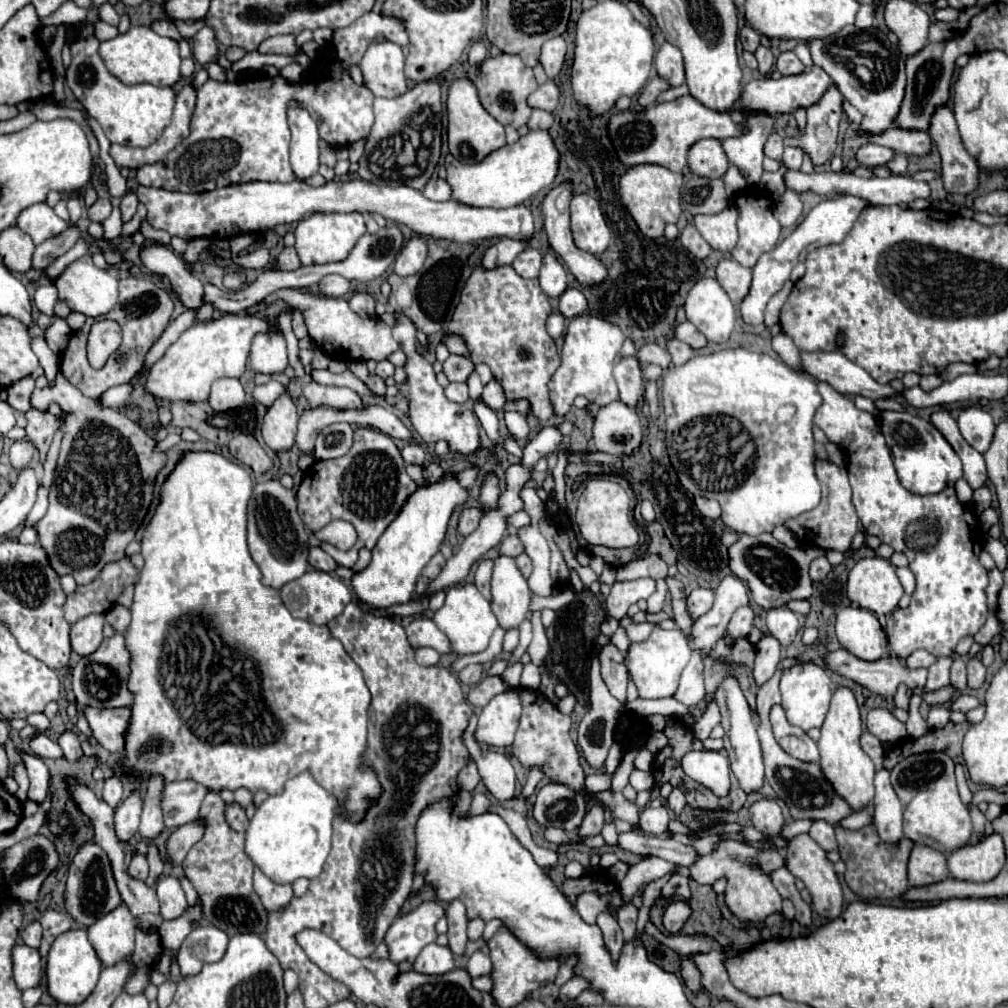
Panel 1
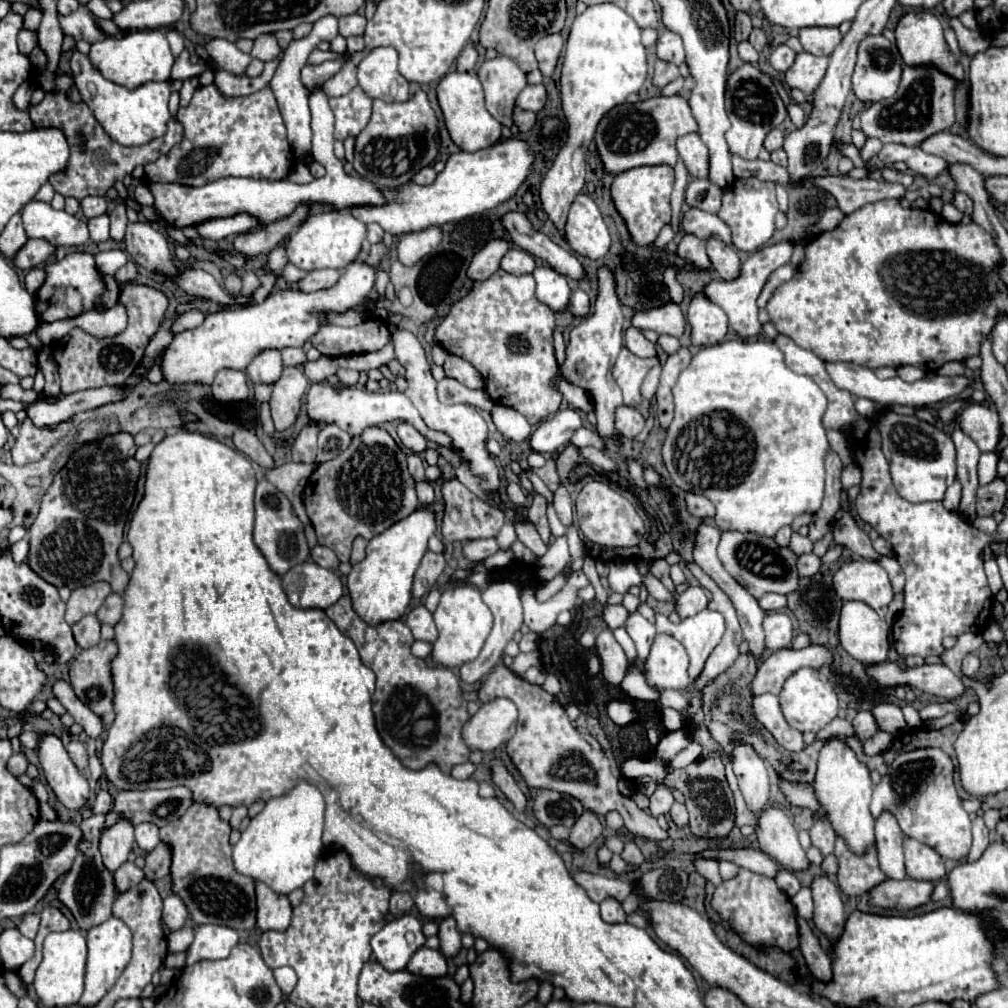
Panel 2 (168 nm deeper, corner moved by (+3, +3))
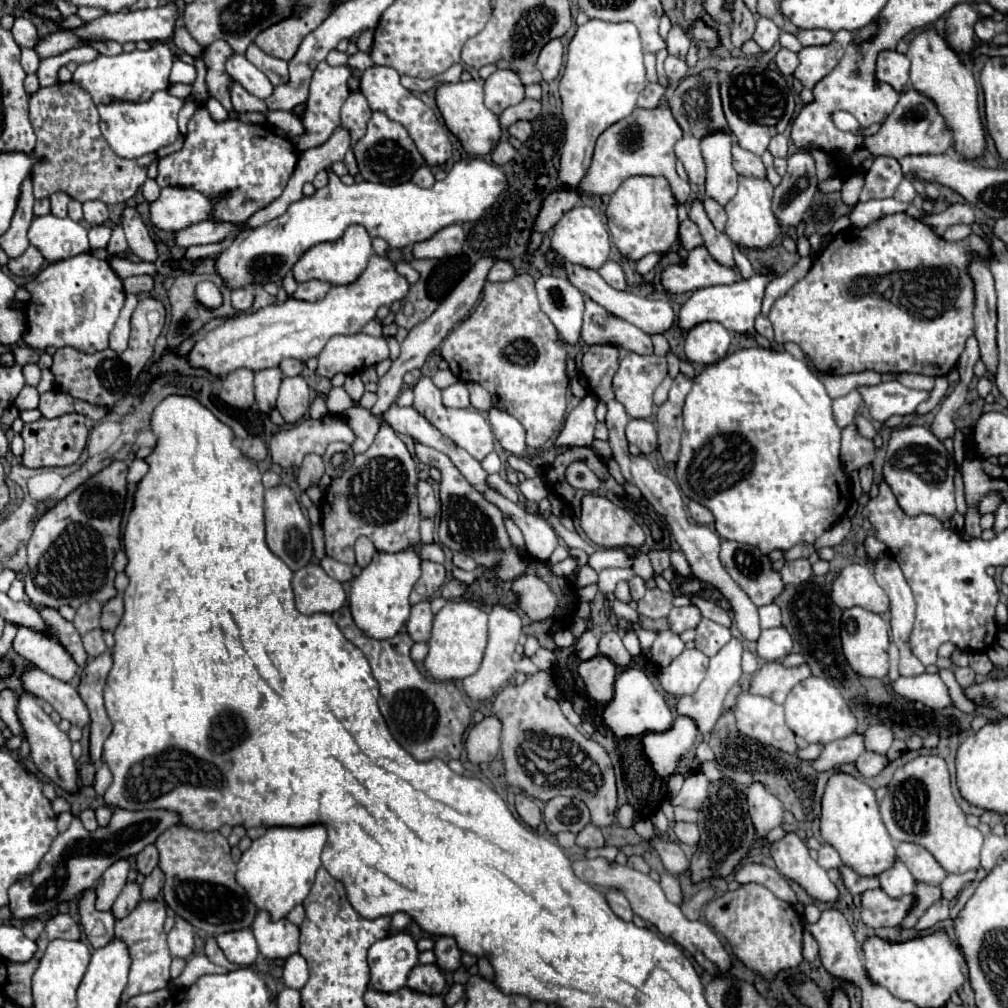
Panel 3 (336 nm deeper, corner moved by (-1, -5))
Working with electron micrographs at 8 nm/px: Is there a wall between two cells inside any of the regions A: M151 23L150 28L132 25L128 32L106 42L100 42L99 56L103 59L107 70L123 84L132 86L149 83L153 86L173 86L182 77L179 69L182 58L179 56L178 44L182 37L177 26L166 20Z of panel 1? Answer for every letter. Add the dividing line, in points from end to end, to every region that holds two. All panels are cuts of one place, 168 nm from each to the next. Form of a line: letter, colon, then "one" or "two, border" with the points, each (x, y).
A: two, border (151, 27), (156, 33), (177, 41)

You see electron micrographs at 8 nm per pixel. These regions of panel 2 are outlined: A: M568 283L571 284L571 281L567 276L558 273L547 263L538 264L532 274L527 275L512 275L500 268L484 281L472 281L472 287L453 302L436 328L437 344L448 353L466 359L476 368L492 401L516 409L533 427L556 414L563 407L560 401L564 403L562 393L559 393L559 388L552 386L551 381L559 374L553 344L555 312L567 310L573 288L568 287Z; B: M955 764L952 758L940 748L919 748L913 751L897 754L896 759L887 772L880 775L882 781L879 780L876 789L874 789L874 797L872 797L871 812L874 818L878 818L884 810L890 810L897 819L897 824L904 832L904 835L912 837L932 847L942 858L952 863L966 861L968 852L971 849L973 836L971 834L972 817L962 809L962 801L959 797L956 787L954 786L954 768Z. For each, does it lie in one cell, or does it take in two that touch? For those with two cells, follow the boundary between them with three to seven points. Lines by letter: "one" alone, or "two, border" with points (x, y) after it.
A: two, border (531, 274), (535, 284), (535, 297), (554, 312)
B: one

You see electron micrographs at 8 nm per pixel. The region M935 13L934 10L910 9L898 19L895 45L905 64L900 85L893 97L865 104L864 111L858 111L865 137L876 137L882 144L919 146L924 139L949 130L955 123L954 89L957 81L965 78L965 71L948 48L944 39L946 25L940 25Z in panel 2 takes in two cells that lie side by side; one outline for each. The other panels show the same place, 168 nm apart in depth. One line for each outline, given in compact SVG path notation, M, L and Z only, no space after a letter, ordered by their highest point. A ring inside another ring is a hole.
M921 8L910 9L898 19L898 25L895 28L896 42L898 51L903 59L903 63L908 66L918 66L923 64L931 64L934 67L944 71L952 76L955 80L960 81L965 78L964 70L961 63L956 60L956 56L952 54L948 44L944 39L944 31L946 25L940 25L938 17L934 15L934 10L924 10Z
M931 64L903 66L900 85L893 97L865 104L858 111L865 137L876 137L882 144L919 146L924 139L944 132L955 123L954 89L957 80Z

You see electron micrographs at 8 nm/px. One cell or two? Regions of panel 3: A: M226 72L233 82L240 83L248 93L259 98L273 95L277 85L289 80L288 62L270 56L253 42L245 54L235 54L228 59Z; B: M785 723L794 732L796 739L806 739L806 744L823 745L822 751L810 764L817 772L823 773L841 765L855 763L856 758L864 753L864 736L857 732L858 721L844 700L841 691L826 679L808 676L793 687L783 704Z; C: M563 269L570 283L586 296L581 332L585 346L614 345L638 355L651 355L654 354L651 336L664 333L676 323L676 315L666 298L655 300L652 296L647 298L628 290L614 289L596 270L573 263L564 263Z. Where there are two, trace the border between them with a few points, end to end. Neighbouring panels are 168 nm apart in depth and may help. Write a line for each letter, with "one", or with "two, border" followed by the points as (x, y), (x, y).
A: two, border (245, 54), (259, 70), (274, 86)
B: two, border (856, 732), (836, 738), (823, 745)
C: two, border (586, 297), (592, 298), (610, 312), (635, 324), (651, 335)

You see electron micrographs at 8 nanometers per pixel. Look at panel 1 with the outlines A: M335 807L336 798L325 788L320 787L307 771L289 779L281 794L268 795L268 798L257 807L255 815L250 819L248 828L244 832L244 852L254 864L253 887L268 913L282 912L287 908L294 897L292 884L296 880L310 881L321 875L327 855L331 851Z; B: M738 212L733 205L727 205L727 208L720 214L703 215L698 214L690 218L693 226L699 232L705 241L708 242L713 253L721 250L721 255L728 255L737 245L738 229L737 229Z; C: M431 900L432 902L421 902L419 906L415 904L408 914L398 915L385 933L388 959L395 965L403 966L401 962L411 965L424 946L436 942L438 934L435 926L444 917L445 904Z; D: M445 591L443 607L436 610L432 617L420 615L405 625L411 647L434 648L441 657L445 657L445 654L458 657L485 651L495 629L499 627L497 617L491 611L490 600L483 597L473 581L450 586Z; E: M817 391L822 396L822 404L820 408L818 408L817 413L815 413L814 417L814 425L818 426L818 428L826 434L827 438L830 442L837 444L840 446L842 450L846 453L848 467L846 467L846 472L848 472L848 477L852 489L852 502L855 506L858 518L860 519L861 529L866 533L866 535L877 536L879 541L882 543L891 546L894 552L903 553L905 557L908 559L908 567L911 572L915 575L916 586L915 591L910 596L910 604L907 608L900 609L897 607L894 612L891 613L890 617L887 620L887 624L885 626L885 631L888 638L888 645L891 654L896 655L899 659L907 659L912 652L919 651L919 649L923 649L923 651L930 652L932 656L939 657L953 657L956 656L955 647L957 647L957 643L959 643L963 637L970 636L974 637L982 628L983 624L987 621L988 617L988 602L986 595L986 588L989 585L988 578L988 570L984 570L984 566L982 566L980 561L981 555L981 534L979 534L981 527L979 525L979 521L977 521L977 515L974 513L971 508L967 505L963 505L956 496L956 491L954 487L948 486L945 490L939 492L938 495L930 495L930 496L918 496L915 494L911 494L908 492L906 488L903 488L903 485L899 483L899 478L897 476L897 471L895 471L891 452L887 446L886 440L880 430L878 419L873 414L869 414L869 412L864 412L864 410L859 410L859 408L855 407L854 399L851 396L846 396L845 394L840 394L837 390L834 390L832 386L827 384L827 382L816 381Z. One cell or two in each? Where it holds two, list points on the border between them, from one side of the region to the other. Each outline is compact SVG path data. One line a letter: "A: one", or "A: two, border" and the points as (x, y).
A: two, border (254, 867), (258, 867), (276, 883), (291, 885)
B: one
C: one
D: two, border (432, 617), (434, 624), (446, 636), (452, 653)
E: one

